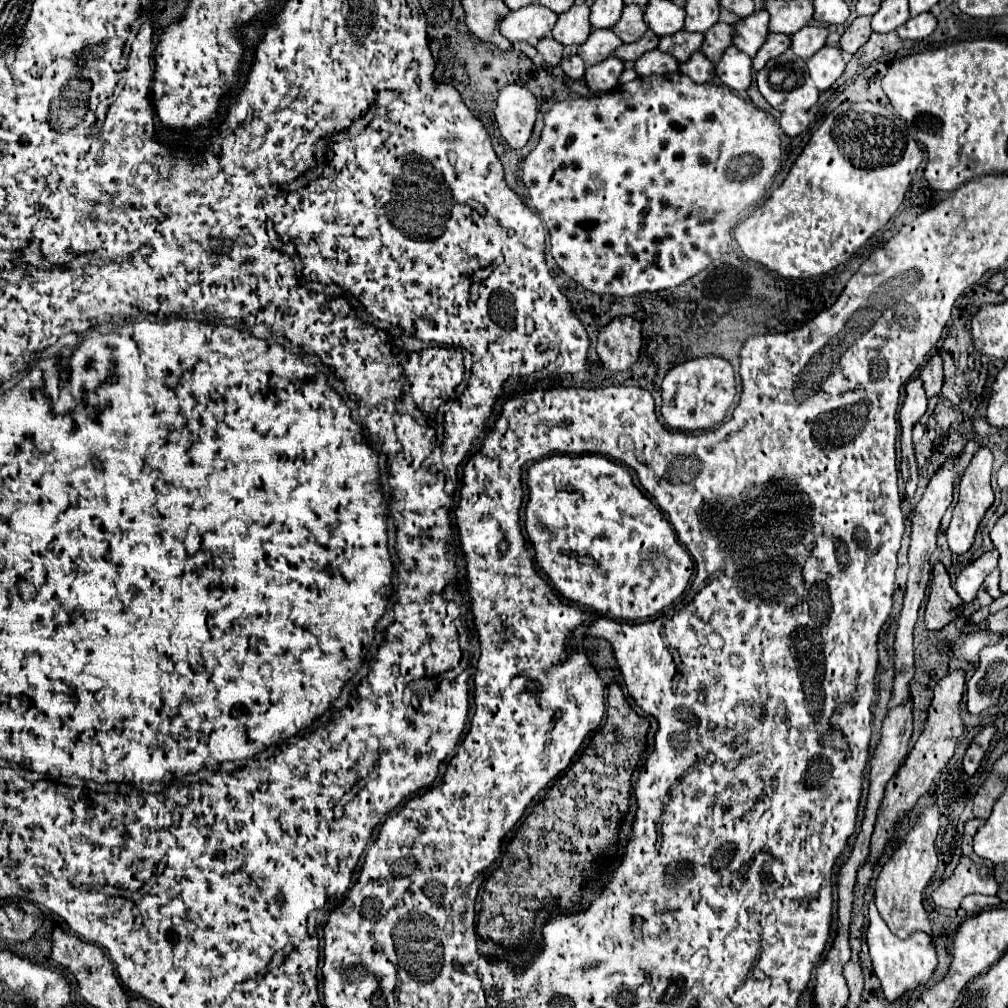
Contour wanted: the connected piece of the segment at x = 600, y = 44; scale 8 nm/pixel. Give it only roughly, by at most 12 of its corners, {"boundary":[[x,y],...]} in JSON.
{"boundary":[[607,28],[591,30],[577,54],[593,66],[621,44]]}

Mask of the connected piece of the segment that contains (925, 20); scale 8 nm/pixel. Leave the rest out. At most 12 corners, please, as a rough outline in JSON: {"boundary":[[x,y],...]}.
{"boundary":[[931,12],[909,18],[897,34],[923,40],[935,30],[937,18]]}

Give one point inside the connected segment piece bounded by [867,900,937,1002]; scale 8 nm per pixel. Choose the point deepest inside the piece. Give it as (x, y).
(901, 965)

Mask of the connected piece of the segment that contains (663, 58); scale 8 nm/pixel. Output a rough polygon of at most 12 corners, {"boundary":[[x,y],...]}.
{"boundary":[[661,50],[635,60],[637,76],[677,72],[679,62]]}

